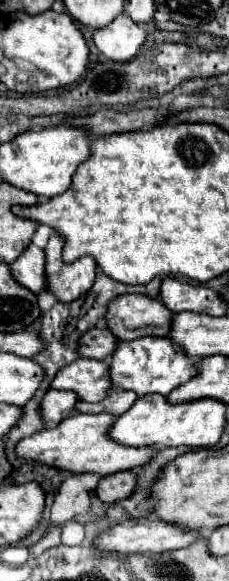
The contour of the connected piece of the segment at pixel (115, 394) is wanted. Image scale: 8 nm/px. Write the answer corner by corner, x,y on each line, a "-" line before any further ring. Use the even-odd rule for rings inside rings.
113,389
105,401
99,403
77,403
77,411
81,413
113,413
113,415
123,415
133,403
137,401
137,393
133,391
123,391
123,389

